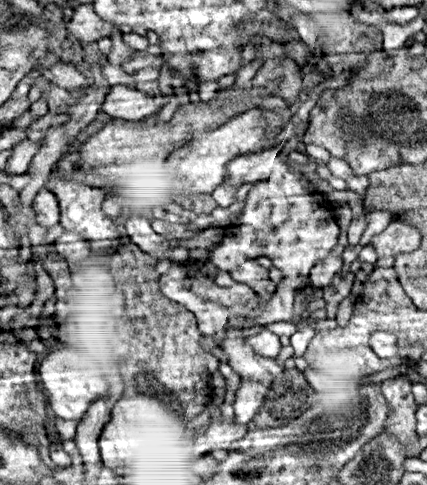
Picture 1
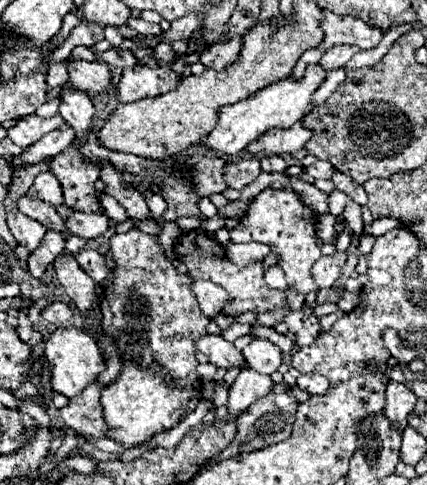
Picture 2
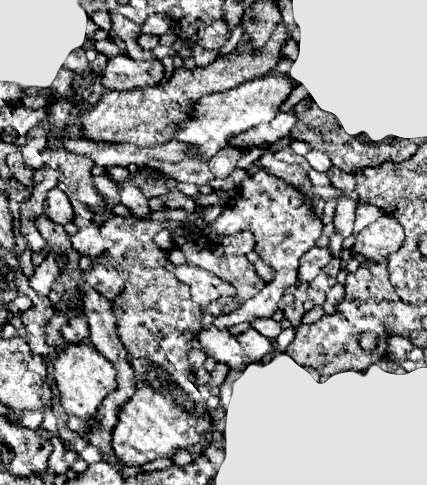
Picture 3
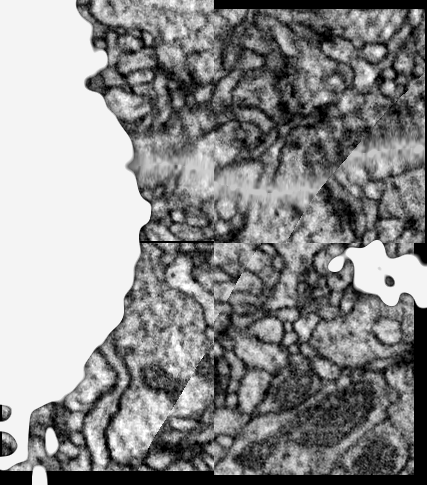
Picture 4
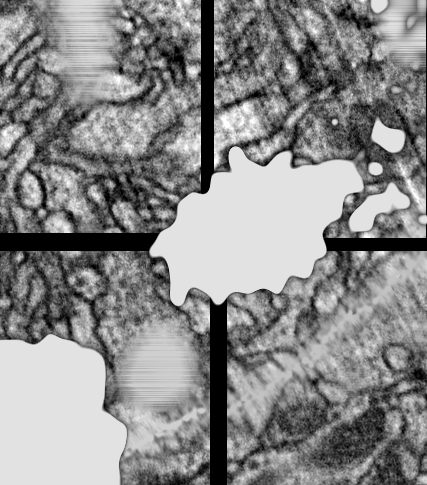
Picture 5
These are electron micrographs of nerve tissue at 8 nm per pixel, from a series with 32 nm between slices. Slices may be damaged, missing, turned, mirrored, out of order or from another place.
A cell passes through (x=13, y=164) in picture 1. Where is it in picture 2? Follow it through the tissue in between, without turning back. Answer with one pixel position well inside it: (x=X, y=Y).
(x=32, y=128)

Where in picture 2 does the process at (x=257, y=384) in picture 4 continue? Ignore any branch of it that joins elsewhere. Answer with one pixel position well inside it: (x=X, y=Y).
(x=251, y=386)

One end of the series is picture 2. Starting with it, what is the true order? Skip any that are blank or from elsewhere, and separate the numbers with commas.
2, 3, 5, 1, 4

